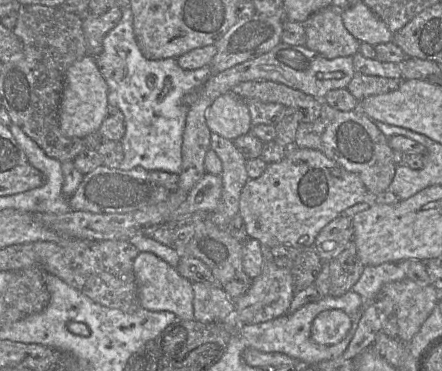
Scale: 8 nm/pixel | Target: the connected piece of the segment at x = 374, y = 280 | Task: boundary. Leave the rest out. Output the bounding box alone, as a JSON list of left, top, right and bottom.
[351,260,408,303]

